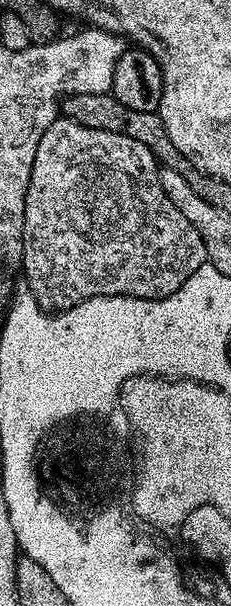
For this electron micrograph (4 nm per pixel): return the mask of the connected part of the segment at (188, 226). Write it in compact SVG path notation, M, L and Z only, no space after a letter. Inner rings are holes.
M62 115L41 135L41 143L37 143L37 159L33 159L33 171L29 175L29 191L25 195L25 227L23 228L23 259L21 268L27 276L26 288L42 309L62 311L94 297L168 297L173 295L207 261L205 243L201 235L197 235L197 227L169 203L169 195L159 182L160 164L137 139L129 139L129 135L117 135L113 131L101 131L93 127L85 127L81 123L73 123Z

